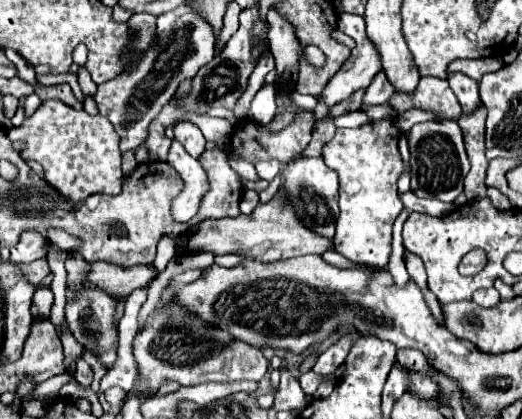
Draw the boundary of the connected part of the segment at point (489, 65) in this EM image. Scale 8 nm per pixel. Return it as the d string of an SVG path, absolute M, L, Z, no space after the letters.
M490 58L484 59L458 59L450 63L448 66L449 72L462 72L463 74L473 78L477 82L480 82L482 76L489 72L495 72L504 66L502 58Z

